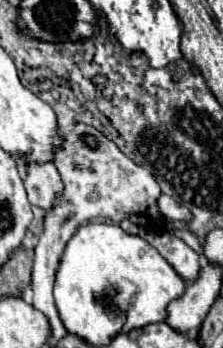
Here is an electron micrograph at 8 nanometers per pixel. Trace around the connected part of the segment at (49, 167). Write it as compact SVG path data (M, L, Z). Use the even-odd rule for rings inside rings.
M30 162L24 186L28 192L28 202L42 210L52 208L56 194L62 192L62 180L52 162Z

